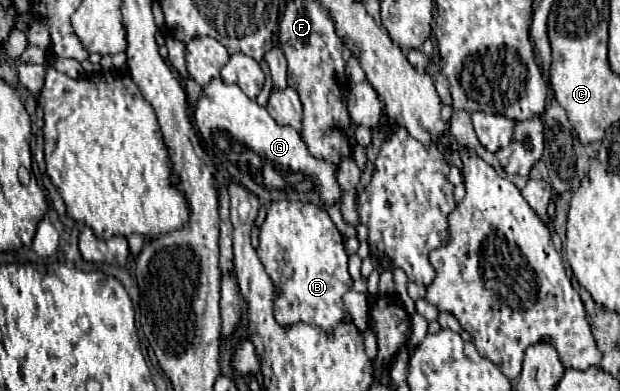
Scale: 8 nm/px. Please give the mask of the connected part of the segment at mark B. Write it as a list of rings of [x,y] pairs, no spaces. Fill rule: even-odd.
[[[291,200],[271,202],[267,210],[267,218],[259,230],[257,254],[259,258],[271,260],[271,262],[265,262],[265,268],[271,280],[281,288],[281,296],[275,300],[275,316],[279,324],[291,326],[297,320],[303,320],[315,326],[321,326],[327,334],[331,334],[333,328],[347,316],[347,310],[341,300],[341,296],[351,286],[351,276],[347,272],[347,252],[343,246],[343,236],[339,234],[337,226],[333,224],[331,216],[325,210],[305,202],[291,202]]]

